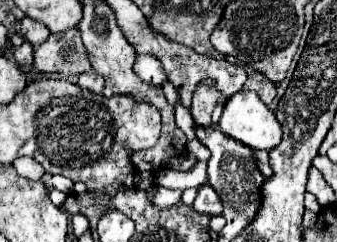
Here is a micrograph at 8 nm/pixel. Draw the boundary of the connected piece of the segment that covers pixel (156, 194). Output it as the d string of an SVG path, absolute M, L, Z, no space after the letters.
M150 184L146 188L148 196L152 198L152 204L156 208L168 208L168 206L174 206L178 200L180 200L180 190L168 190L164 186L158 186L158 184Z

